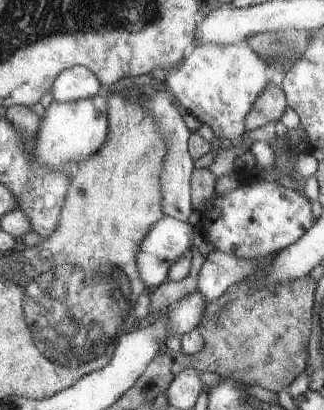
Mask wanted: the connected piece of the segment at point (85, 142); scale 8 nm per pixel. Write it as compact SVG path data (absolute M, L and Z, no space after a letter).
M102 93L65 102L53 99L40 119L32 153L39 164L50 171L67 168L70 179L76 173L79 163L96 153L106 139L107 103Z

